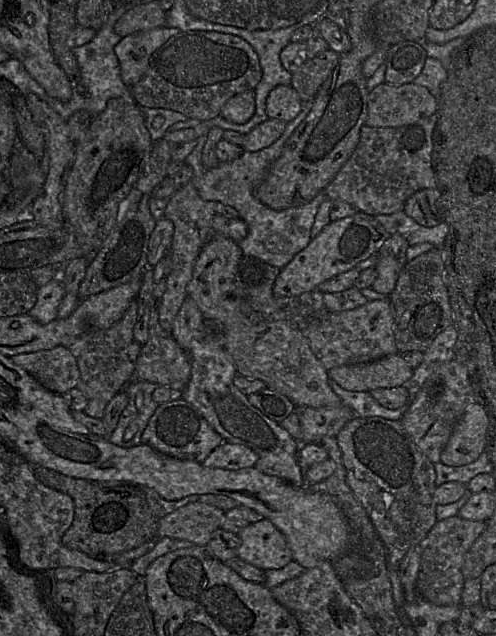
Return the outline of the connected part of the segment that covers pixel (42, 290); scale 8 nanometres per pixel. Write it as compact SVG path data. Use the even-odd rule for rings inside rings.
M53 280L37 289L37 301L28 313L42 325L56 320L58 308L66 295L64 284L61 280Z

